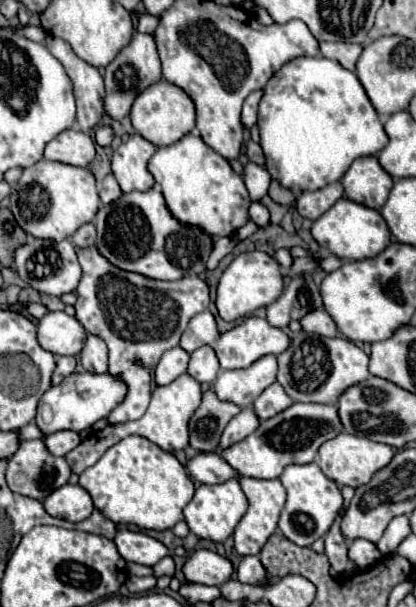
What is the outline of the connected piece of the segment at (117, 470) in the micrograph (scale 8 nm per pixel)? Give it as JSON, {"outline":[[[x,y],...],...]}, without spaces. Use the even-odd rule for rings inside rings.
{"outline":[[[127,436],[111,446],[95,466],[79,476],[79,486],[91,494],[95,508],[115,524],[135,524],[147,530],[173,528],[183,520],[183,508],[195,494],[195,484],[185,466],[143,436]]]}

